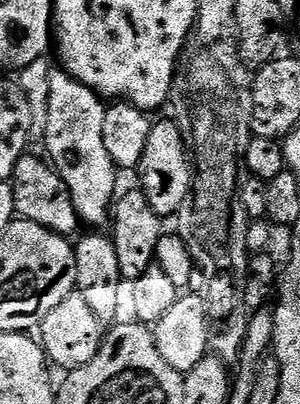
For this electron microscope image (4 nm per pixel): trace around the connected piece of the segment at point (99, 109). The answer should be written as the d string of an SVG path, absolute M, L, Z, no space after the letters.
M63 69L49 70L48 108L46 109L46 129L42 146L48 150L47 158L70 189L76 216L80 218L81 224L89 223L92 226L89 228L92 229L103 228L100 226L103 223L105 226L109 222L110 212L113 210L114 200L118 195L118 190L116 191L118 171L113 167L110 153L106 153L106 145L102 141L102 117L105 106L105 100L101 96L97 95L95 91L91 91L86 85L82 85L67 71Z

